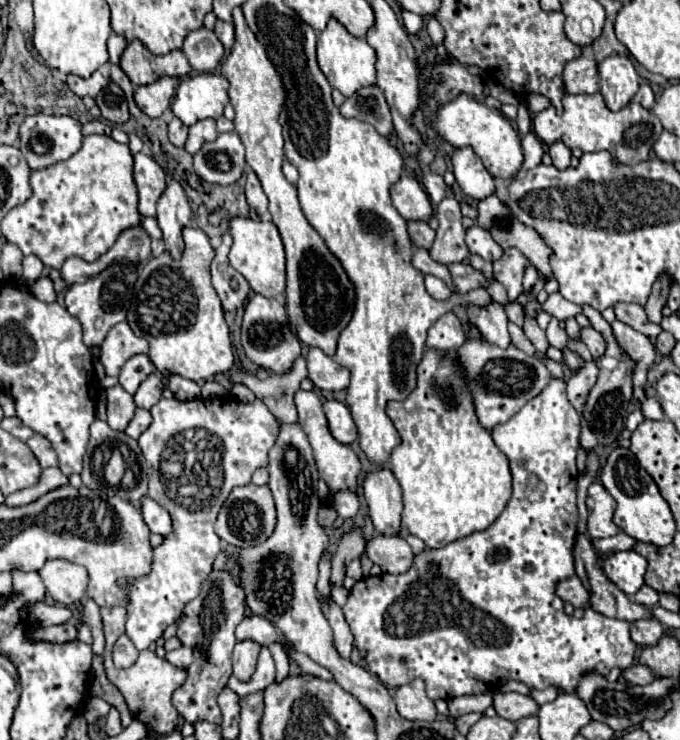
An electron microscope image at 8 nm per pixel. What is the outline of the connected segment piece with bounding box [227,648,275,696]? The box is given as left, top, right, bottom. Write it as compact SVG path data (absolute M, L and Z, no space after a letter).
M261 648L259 664L257 664L255 674L253 674L247 682L241 682L241 680L237 680L235 676L231 676L229 682L227 682L227 686L229 686L233 692L237 692L239 696L247 696L247 694L259 692L261 688L267 688L273 680L275 680L275 662L273 662L269 650L267 650L267 648Z

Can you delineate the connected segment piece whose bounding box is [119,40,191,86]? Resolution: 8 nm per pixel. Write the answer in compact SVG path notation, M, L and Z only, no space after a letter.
M133 40L123 50L119 66L135 86L151 84L161 76L181 78L191 72L191 66L181 50L173 50L165 56L155 56L139 40Z

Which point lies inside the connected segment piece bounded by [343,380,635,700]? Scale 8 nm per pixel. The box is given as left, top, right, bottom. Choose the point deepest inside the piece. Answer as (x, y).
(467, 617)

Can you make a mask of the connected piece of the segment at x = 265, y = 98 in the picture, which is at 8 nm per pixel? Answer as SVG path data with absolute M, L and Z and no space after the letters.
M241 8L233 10L233 22L235 22L235 46L231 50L231 54L225 58L223 66L221 66L221 74L229 80L229 98L231 98L231 106L235 110L235 130L247 150L247 164L249 168L257 174L257 178L261 180L261 186L269 198L269 214L273 218L273 224L279 228L279 234L283 238L285 244L285 254L287 254L287 314L289 314L289 322L295 328L299 340L303 340L307 346L317 346L321 348L327 356L335 354L337 348L337 338L339 332L349 324L351 314L353 314L353 284L349 282L347 274L343 272L339 260L329 252L329 248L325 246L323 238L315 232L315 228L307 222L303 208L299 204L297 198L297 188L283 176L281 166L285 160L285 152L283 152L283 134L281 134L281 124L279 124L279 114L281 108L285 106L285 86L281 84L281 76L279 72L273 68L273 62L269 60L265 48L261 46L261 42L253 36L251 28L245 24L243 12Z

